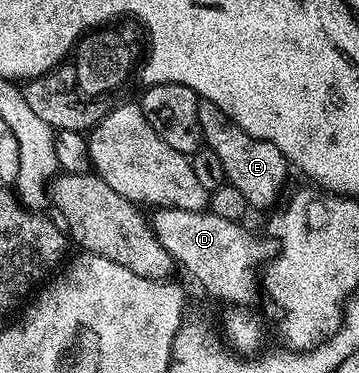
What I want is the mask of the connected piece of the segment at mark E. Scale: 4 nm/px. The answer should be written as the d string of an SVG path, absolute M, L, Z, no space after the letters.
M200 100L197 106L197 122L201 122L201 134L205 147L217 154L221 166L225 166L227 183L237 186L241 194L245 194L248 205L252 209L267 208L279 196L279 187L287 180L289 165L287 159L273 146L273 142L265 142L245 134L241 126L237 126L227 117L225 112L217 110L213 102Z

